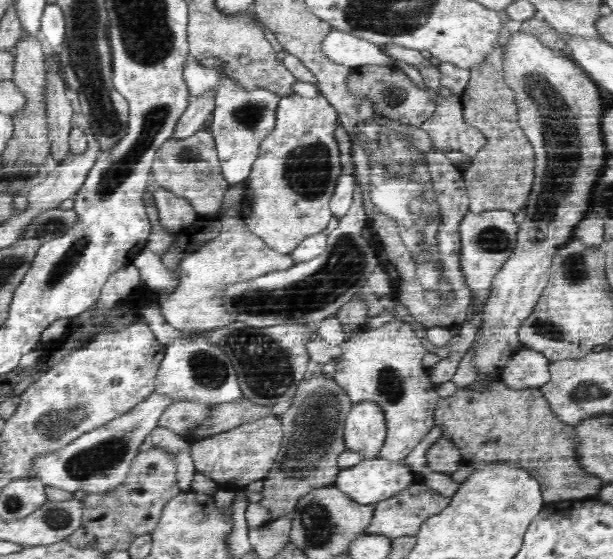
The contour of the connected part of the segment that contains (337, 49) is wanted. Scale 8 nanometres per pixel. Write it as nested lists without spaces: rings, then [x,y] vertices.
[[[332,28],[325,36],[321,49],[330,60],[353,69],[367,64],[384,65],[388,60],[381,45],[336,28]]]

